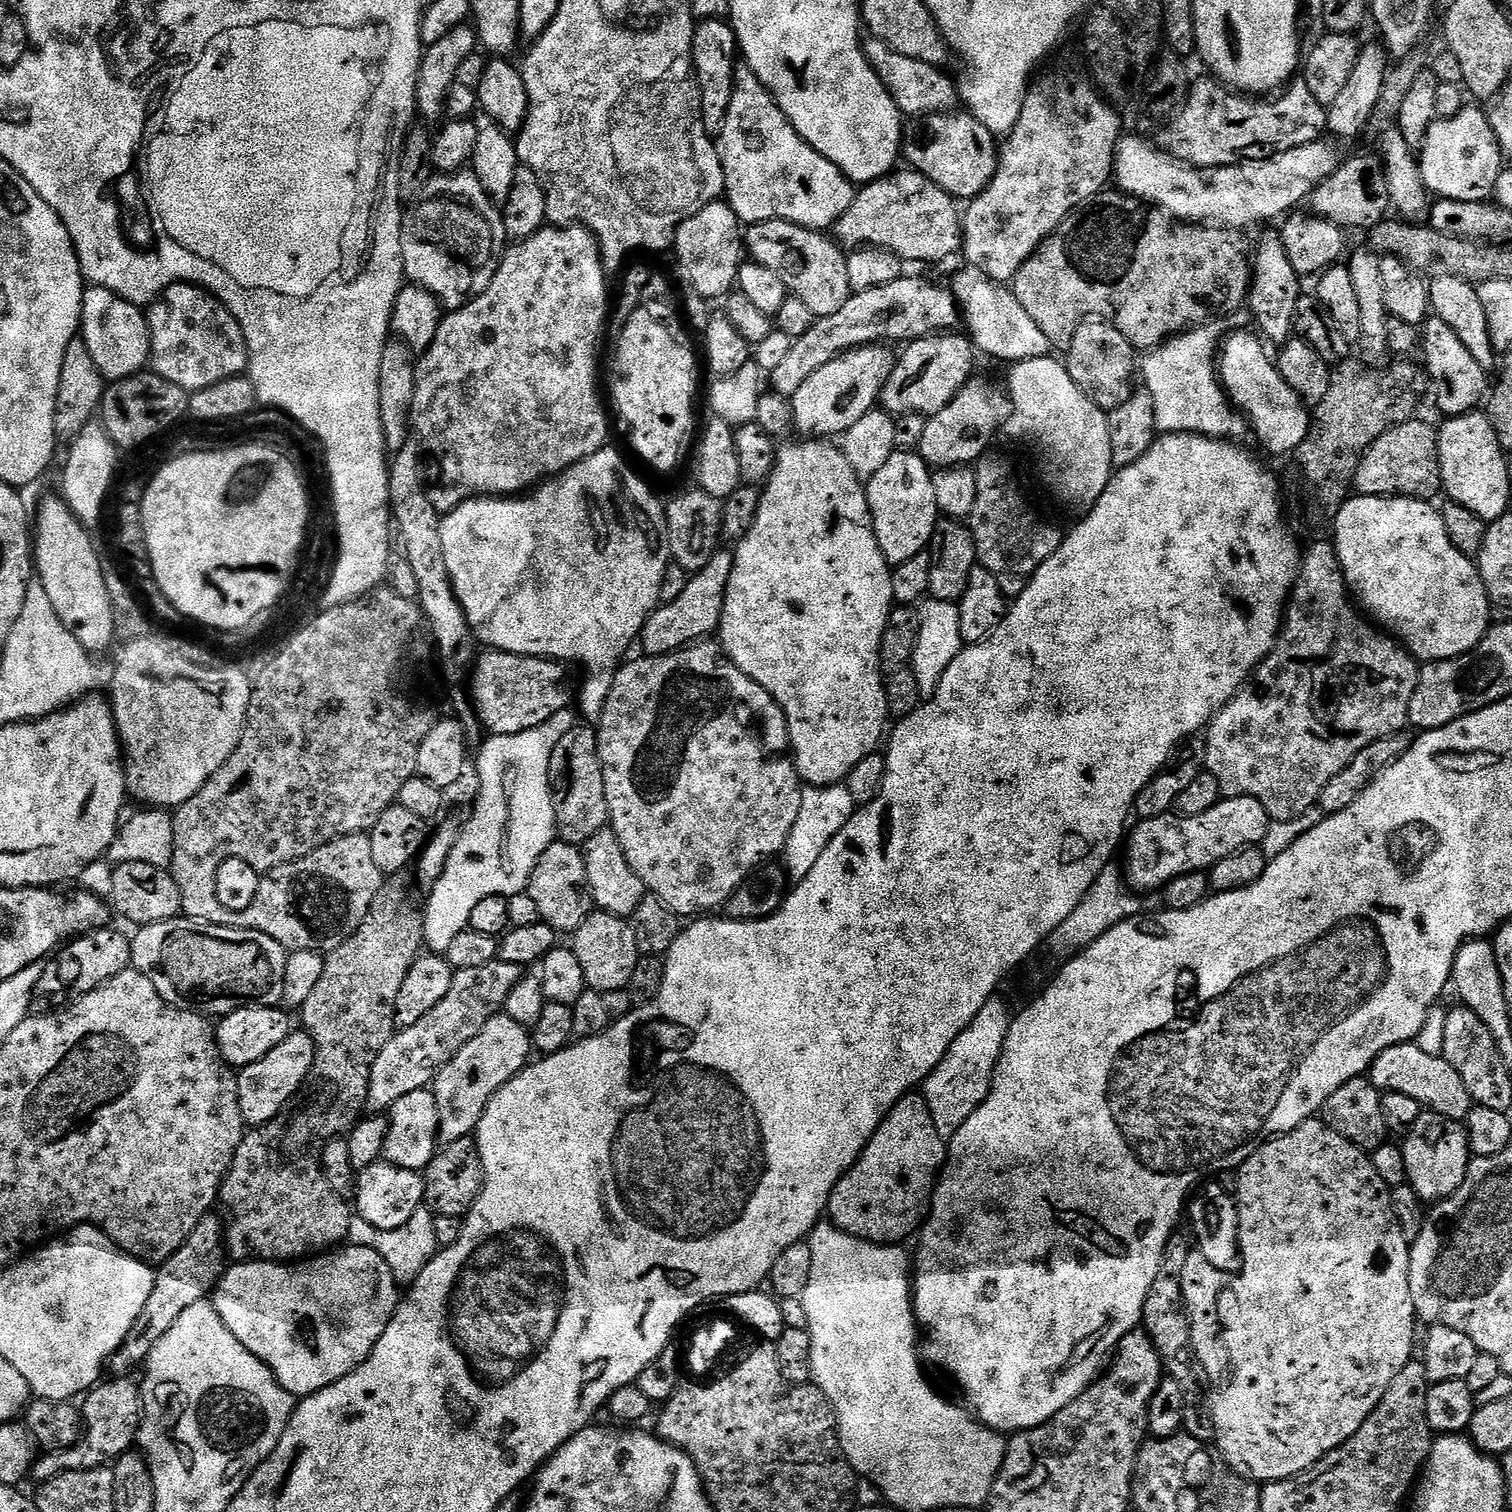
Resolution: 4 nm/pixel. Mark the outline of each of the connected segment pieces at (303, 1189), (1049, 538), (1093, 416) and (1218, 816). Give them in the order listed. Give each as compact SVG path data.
M408 870L385 878L362 926L358 926L349 940L335 945L324 956L322 978L318 978L314 991L302 1006L303 1031L308 1033L316 1047L314 1066L304 1085L280 1113L245 1135L220 1187L218 1204L224 1207L224 1246L233 1261L300 1262L327 1253L348 1240L354 1212L349 1205L348 1208L344 1205L347 1204L345 1197L338 1195L326 1182L320 1155L328 1141L347 1137L357 1120L361 1119L368 1100L374 1058L382 1054L382 1046L386 1046L398 1031L398 994L402 991L402 982L406 982L406 974L410 974L410 966L414 966L416 957L425 947L424 918L421 909L412 905L412 884L414 888L414 876Z
M992 455L981 456L974 465L976 481L978 482L978 498L974 502L970 527L976 543L976 559L979 567L990 570L990 574L994 574L998 586L1002 586L1004 596L1015 598L1022 594L1022 590L1026 590L1026 586L1030 582L1030 578L1034 578L1038 566L1042 566L1042 562L1046 562L1046 558L1050 558L1050 554L1054 554L1058 550L1058 546L1064 541L1065 533L1059 532L1054 525L1047 524L1028 505L1027 498L1012 485L1012 480L1008 477L1007 462Z
M1051 355L1042 358L1030 358L1011 365L1008 372L1006 391L1008 399L1012 401L1012 415L1010 429L1016 436L1021 436L1032 447L1036 460L1040 463L1040 476L1044 484L1064 504L1072 508L1091 510L1102 498L1106 486L1114 475L1112 463L1112 447L1110 446L1110 426L1108 412L1099 406L1083 392L1070 378L1067 367Z
M1249 796L1222 798L1214 810L1206 810L1206 814L1169 814L1140 820L1137 828L1133 827L1126 836L1122 861L1126 883L1129 889L1143 894L1156 892L1171 880L1188 876L1191 872L1207 873L1215 864L1222 862L1222 858L1230 858L1230 854L1243 848L1263 845L1269 823L1266 806L1262 806L1258 798Z

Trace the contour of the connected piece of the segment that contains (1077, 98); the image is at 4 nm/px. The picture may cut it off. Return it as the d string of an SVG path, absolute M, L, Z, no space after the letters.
M1060 72L1057 76L1048 76L1041 84L1033 83L1028 90L1028 97L1024 100L1022 114L1018 114L1018 122L1014 130L1009 132L999 149L1000 164L996 167L996 174L990 186L967 205L966 211L962 216L962 256L965 256L967 263L971 267L982 270L997 282L1015 281L1018 270L1033 254L1039 250L1040 245L1059 228L1060 223L1067 216L1071 216L1081 206L1087 205L1096 199L1101 192L1109 187L1110 181L1114 176L1116 166L1116 149L1122 139L1120 132L1120 116L1115 107L1098 91L1095 83L1087 75L1079 76L1076 72Z

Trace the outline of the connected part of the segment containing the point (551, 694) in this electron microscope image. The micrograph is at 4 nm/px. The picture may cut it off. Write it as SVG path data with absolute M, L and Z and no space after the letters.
M481 651L470 673L470 699L483 731L493 736L522 734L522 730L534 730L546 718L569 708L574 700L574 684L572 688L567 670L561 661L542 656Z

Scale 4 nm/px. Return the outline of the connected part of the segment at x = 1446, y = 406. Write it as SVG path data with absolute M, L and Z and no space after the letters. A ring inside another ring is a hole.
M1435 318L1429 319L1422 328L1423 367L1428 373L1431 387L1436 388L1436 404L1444 411L1445 417L1464 416L1475 412L1485 403L1490 392L1489 373L1474 360L1470 350L1462 346L1458 334L1446 326L1446 322Z

